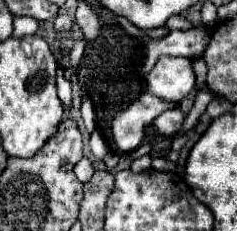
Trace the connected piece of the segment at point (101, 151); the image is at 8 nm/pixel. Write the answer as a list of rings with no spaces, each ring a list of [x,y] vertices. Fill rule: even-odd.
[[[93,132],[93,134],[91,134],[91,152],[93,152],[93,156],[95,156],[99,162],[103,162],[105,156],[109,154],[101,132]]]

